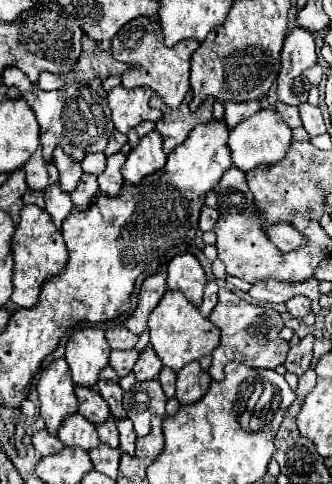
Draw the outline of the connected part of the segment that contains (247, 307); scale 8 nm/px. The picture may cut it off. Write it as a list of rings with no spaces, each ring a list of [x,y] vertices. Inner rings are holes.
[[[219,290],[219,302],[209,314],[209,320],[221,330],[221,344],[213,350],[213,362],[209,368],[209,376],[213,380],[223,378],[223,366],[227,362],[239,362],[251,368],[277,368],[285,362],[289,352],[289,342],[279,336],[283,328],[281,314],[271,308],[257,306],[233,294],[231,290]]]

